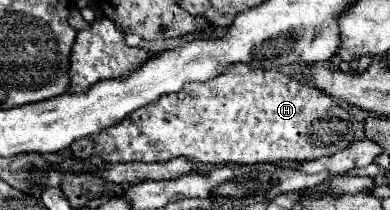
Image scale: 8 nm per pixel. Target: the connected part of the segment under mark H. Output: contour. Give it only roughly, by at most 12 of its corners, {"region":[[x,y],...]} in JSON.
{"region":[[235,65],[73,143],[77,159],[303,163],[349,113]]}

